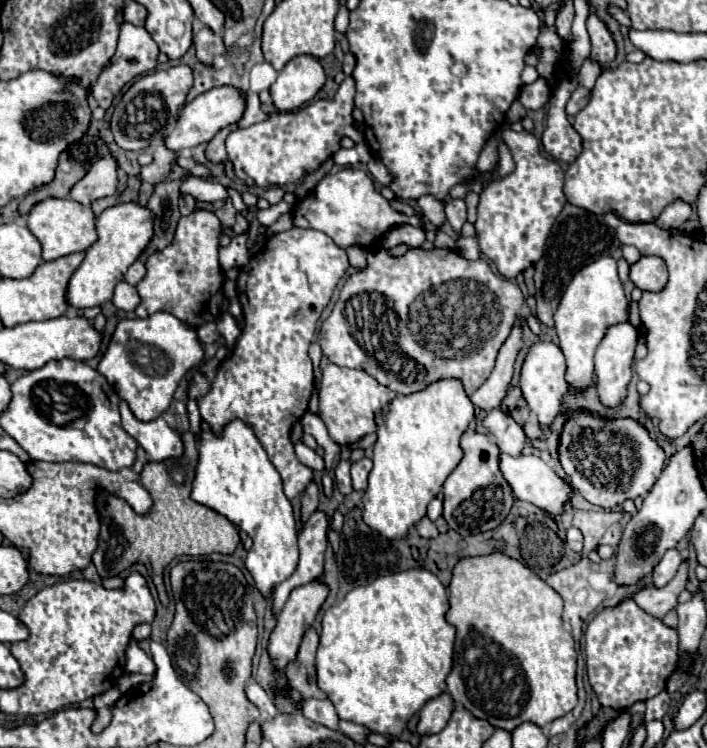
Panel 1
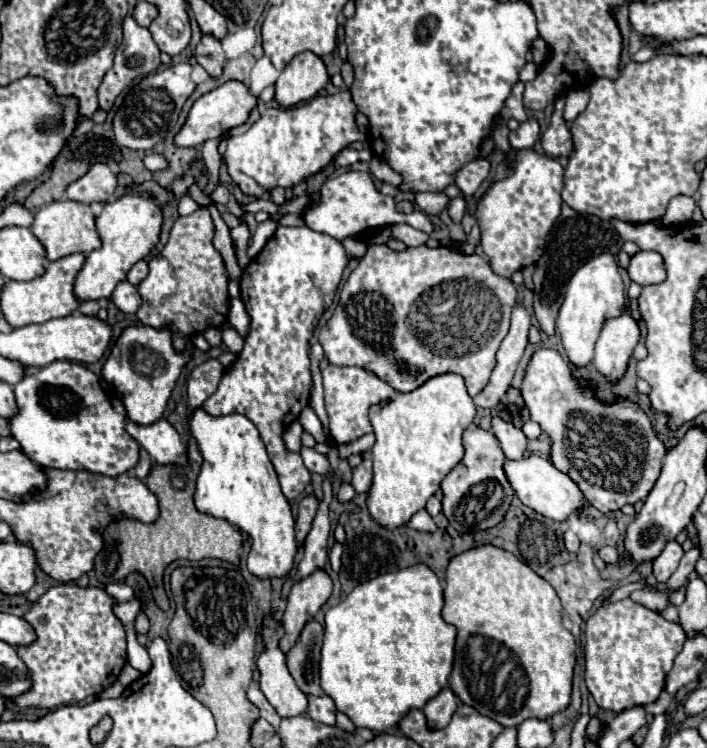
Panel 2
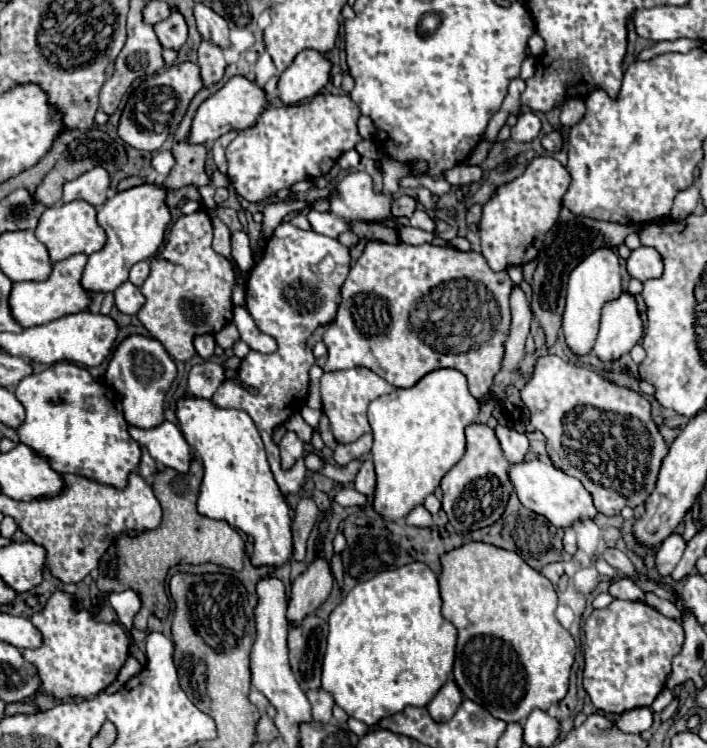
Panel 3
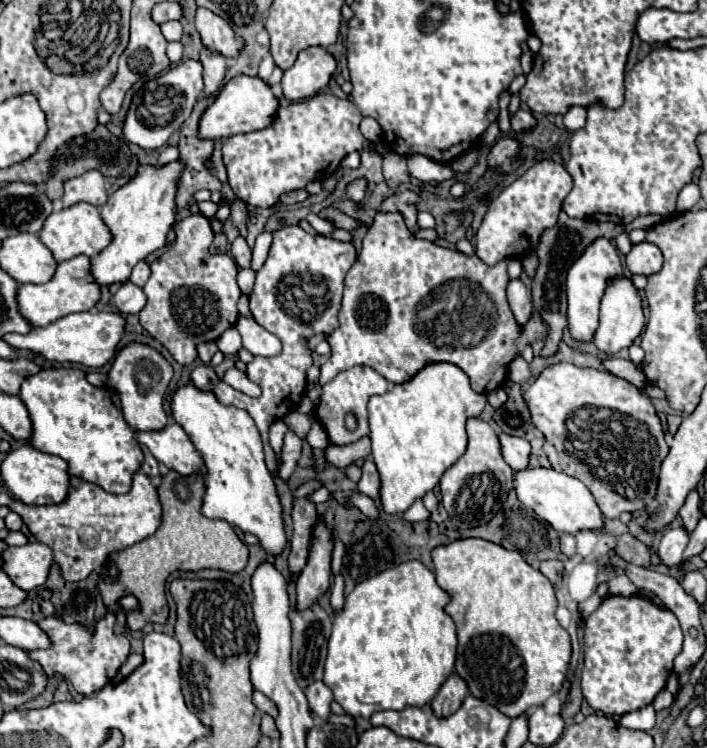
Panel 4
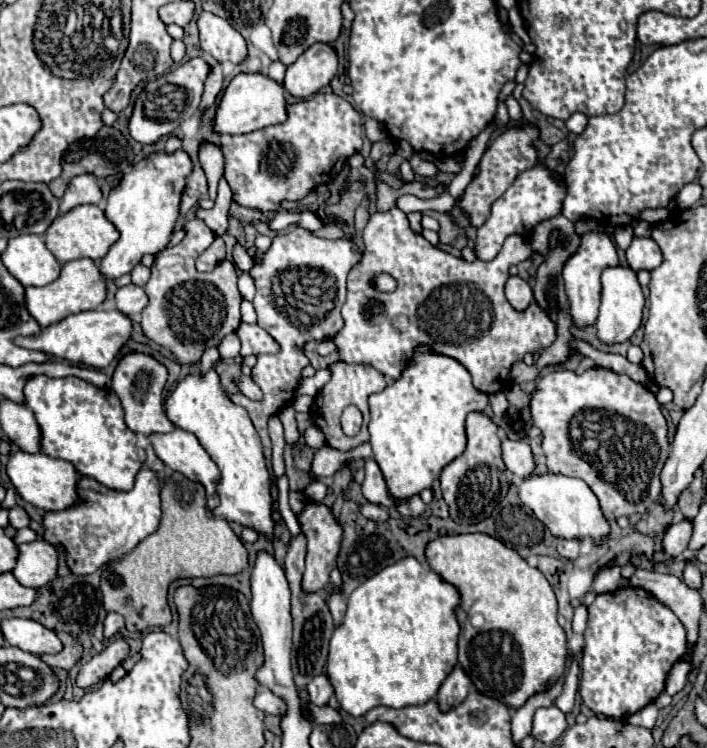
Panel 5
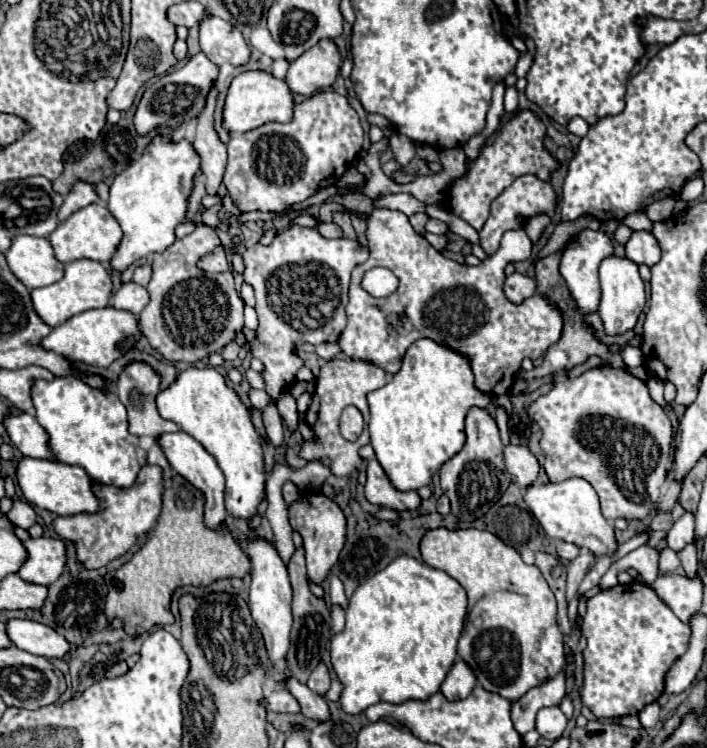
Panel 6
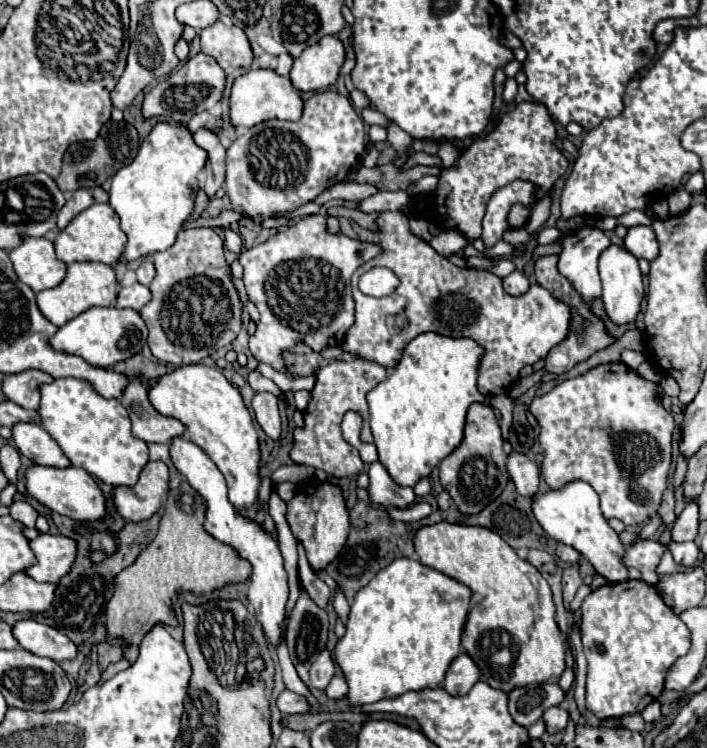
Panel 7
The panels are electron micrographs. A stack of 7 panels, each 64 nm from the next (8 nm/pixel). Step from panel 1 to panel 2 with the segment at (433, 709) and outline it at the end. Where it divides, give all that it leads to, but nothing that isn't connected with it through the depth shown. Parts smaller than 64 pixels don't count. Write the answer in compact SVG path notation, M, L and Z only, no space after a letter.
M444 688L438 696L428 700L428 704L422 708L428 728L432 730L444 728L450 722L452 714L456 712L456 706L458 706L458 698L450 688Z

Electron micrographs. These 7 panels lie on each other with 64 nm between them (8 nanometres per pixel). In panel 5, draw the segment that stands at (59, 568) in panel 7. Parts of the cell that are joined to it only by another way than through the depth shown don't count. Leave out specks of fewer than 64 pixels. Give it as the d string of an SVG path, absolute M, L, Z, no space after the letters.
M38 538L34 542L18 546L18 558L12 574L26 588L40 588L56 578L56 568L58 550Z

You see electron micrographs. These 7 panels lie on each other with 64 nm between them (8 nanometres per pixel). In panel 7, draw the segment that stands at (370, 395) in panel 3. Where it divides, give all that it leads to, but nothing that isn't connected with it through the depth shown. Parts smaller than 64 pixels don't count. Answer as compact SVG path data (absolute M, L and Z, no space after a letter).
M352 358L352 360L334 360L320 368L316 374L316 386L312 390L312 400L308 408L304 410L304 428L294 430L294 448L290 452L290 458L296 464L306 464L312 468L324 470L332 478L344 478L354 476L362 472L364 462L360 460L360 454L354 446L350 446L340 432L342 416L348 410L354 410L362 416L362 442L372 442L372 432L368 426L368 404L366 394L368 390L376 388L382 380L386 380L386 368L364 360L364 358Z

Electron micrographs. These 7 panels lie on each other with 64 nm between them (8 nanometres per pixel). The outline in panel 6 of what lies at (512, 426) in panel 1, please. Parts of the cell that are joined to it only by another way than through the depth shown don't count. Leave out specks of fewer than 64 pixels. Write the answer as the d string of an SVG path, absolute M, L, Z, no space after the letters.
M504 446L504 464L520 488L530 486L538 476L538 460L528 450L528 446Z

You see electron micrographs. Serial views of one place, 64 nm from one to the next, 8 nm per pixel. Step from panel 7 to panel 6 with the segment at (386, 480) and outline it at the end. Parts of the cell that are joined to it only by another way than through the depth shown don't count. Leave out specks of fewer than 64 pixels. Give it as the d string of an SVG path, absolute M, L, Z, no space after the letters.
M376 460L368 462L366 474L368 474L368 480L366 480L366 486L364 486L364 496L366 496L366 500L370 504L386 506L386 508L396 510L396 512L420 508L422 498L416 492L400 492L400 490L396 490L390 484L390 480L388 480L386 472L382 470L382 466Z

